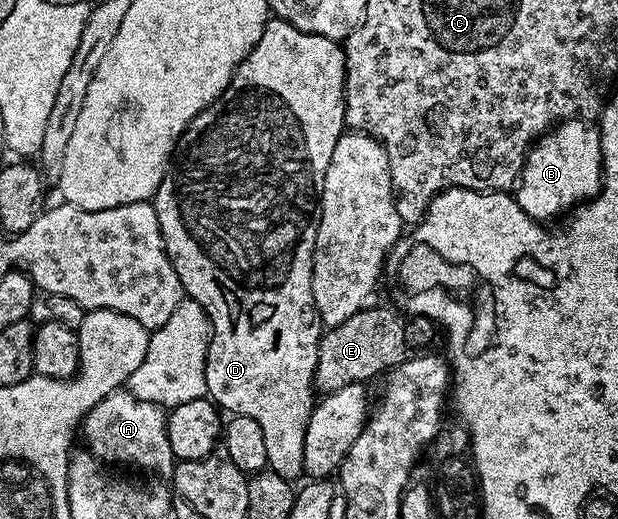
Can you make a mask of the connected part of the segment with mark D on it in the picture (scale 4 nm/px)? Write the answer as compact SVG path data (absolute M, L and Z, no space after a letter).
M278 19L268 20L261 39L257 39L253 51L249 51L249 55L235 69L235 74L227 84L225 100L222 102L223 113L215 113L214 108L204 109L187 124L186 131L179 139L177 152L153 198L157 211L157 223L161 227L165 251L173 263L173 271L177 271L177 279L181 279L184 294L190 300L196 301L207 312L207 317L211 321L212 335L210 341L207 342L207 366L205 367L207 397L220 410L228 409L228 414L248 417L257 422L257 427L261 427L261 435L265 437L267 468L288 479L295 479L295 476L300 476L302 472L305 427L311 418L311 410L317 404L314 381L321 322L319 310L315 308L313 299L311 260L319 226L319 195L323 188L325 171L329 167L329 159L333 159L333 147L337 147L337 139L345 131L344 91L345 55L340 42L321 35L302 33L300 29L292 29Z

